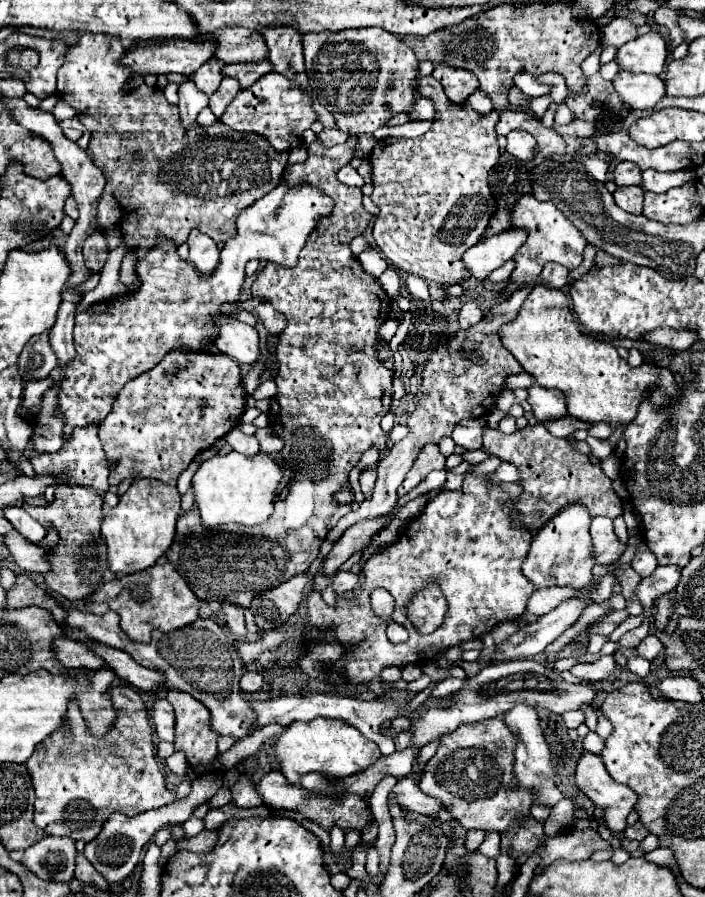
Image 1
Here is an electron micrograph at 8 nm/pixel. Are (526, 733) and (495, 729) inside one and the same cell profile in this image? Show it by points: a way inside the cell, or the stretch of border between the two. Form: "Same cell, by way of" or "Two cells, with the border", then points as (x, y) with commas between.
Two cells, with the border (502, 716), (505, 726), (510, 727), (514, 737), (516, 737), (514, 751), (515, 776), (523, 788), (536, 791), (534, 803)

